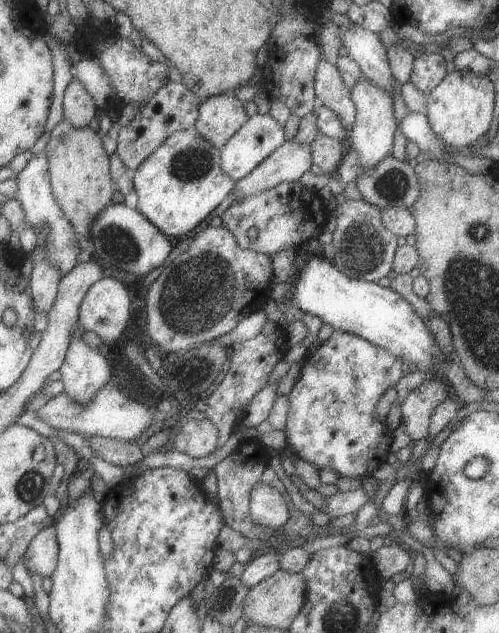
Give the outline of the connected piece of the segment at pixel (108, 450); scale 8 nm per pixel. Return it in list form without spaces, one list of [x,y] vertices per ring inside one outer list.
[[[96,435],[86,438],[95,455],[106,462],[126,468],[143,458],[140,448],[133,441]]]

